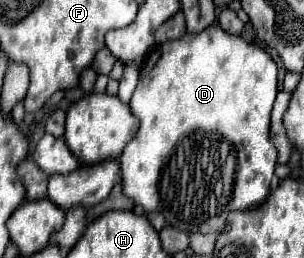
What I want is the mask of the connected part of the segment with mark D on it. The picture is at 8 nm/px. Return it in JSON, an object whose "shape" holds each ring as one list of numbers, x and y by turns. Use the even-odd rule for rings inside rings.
{"shape":[[218,24,208,26,200,34,184,34,178,40,168,40,166,44,160,44,158,48,154,48,148,54,148,58,144,60,142,68,140,68,140,80,138,80,138,86,136,86,132,98,130,98,130,110,140,120,140,128,138,128,136,136,126,144,124,152,120,156,122,190,124,190,124,194,128,198,132,198,136,204,140,204,144,208,144,212,148,212,148,214,150,212,160,212,160,214,164,214,164,218,166,218,166,222,170,226,176,226,176,228,180,228,180,230,184,230,188,234,194,234,194,232,202,232,202,234,222,232,224,224,226,224,226,216,230,212,248,210,248,208,260,206,264,202,266,194,270,192,270,182,272,182,274,168,276,168,276,158,278,158,278,150,270,142,270,110,272,110,276,92,278,92,278,68,276,68,274,60,270,58,270,54,266,50,262,50,260,46,256,46,252,42,246,42,242,36,232,36,232,34,224,32,224,30,220,30],[232,148,236,152,234,178,232,178,232,186,224,186,224,164,226,164,226,158,224,158,222,150,232,150]]}

